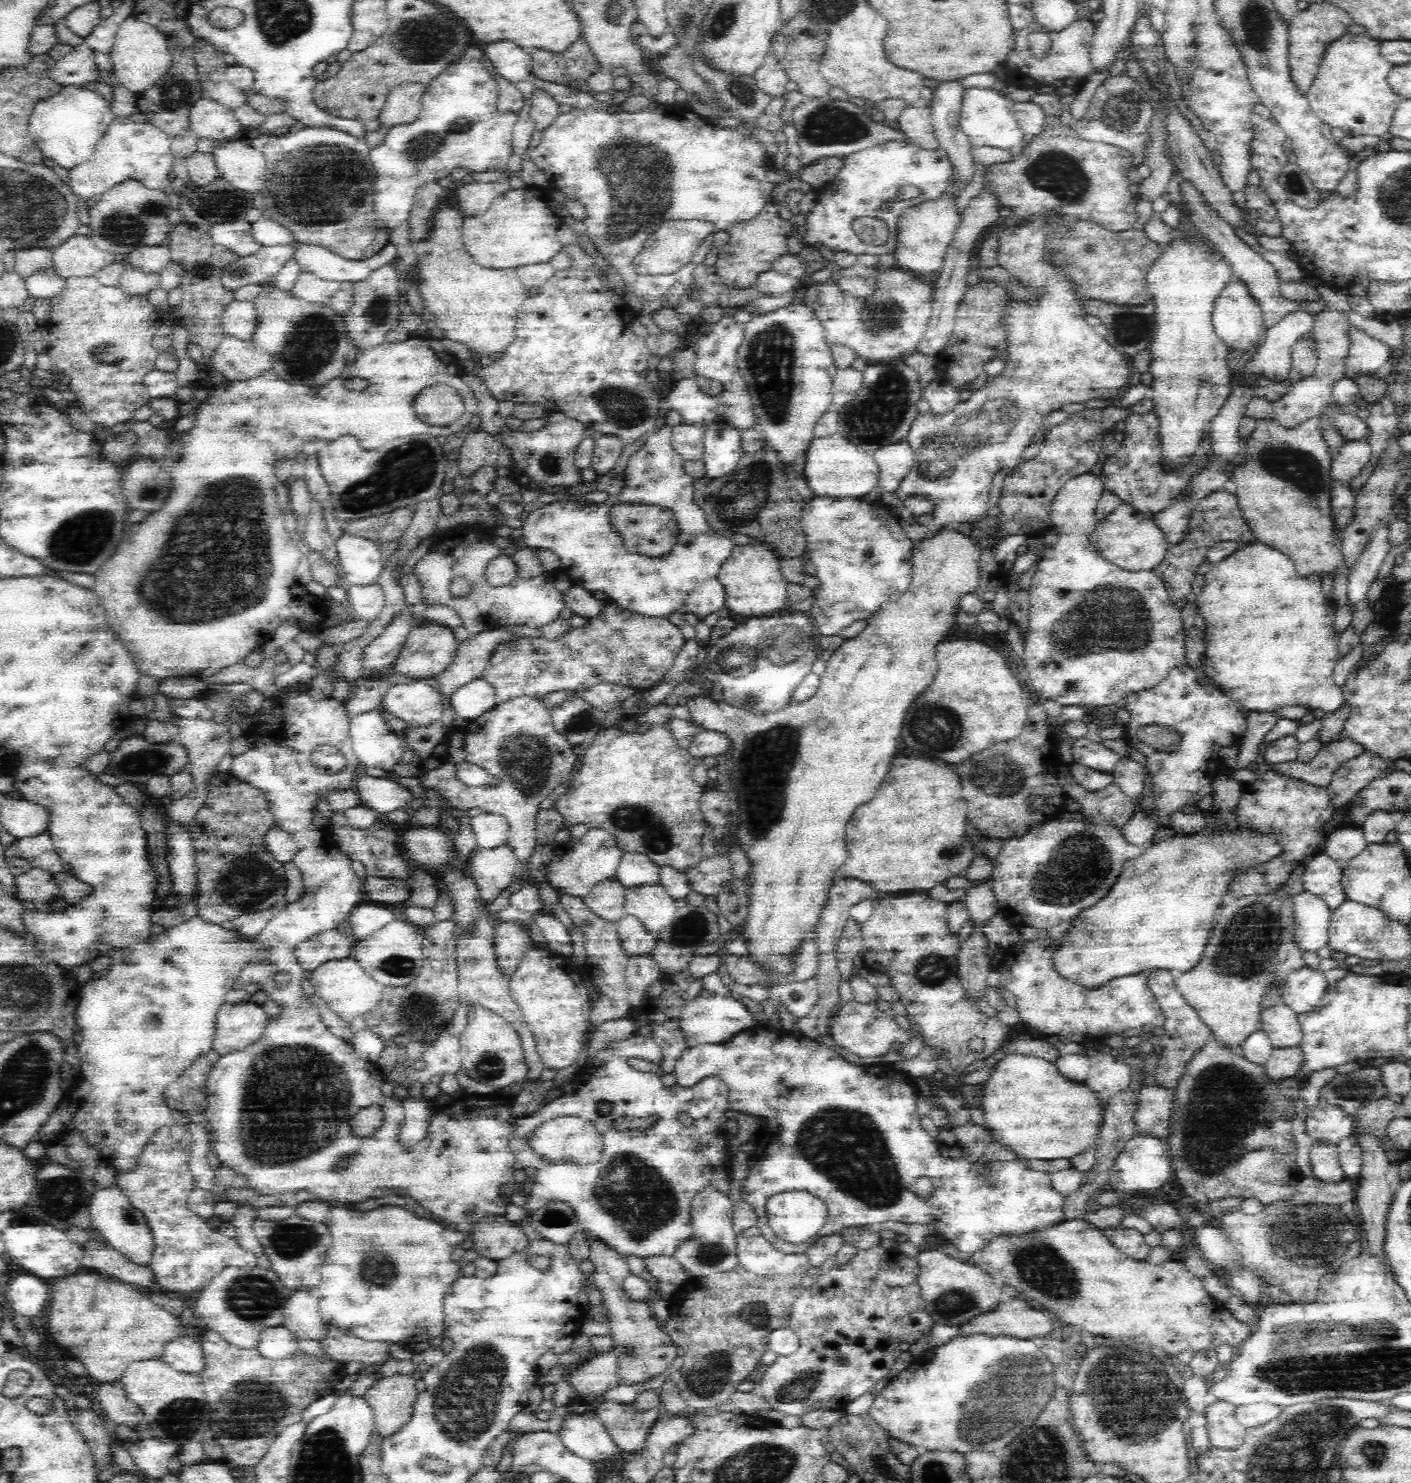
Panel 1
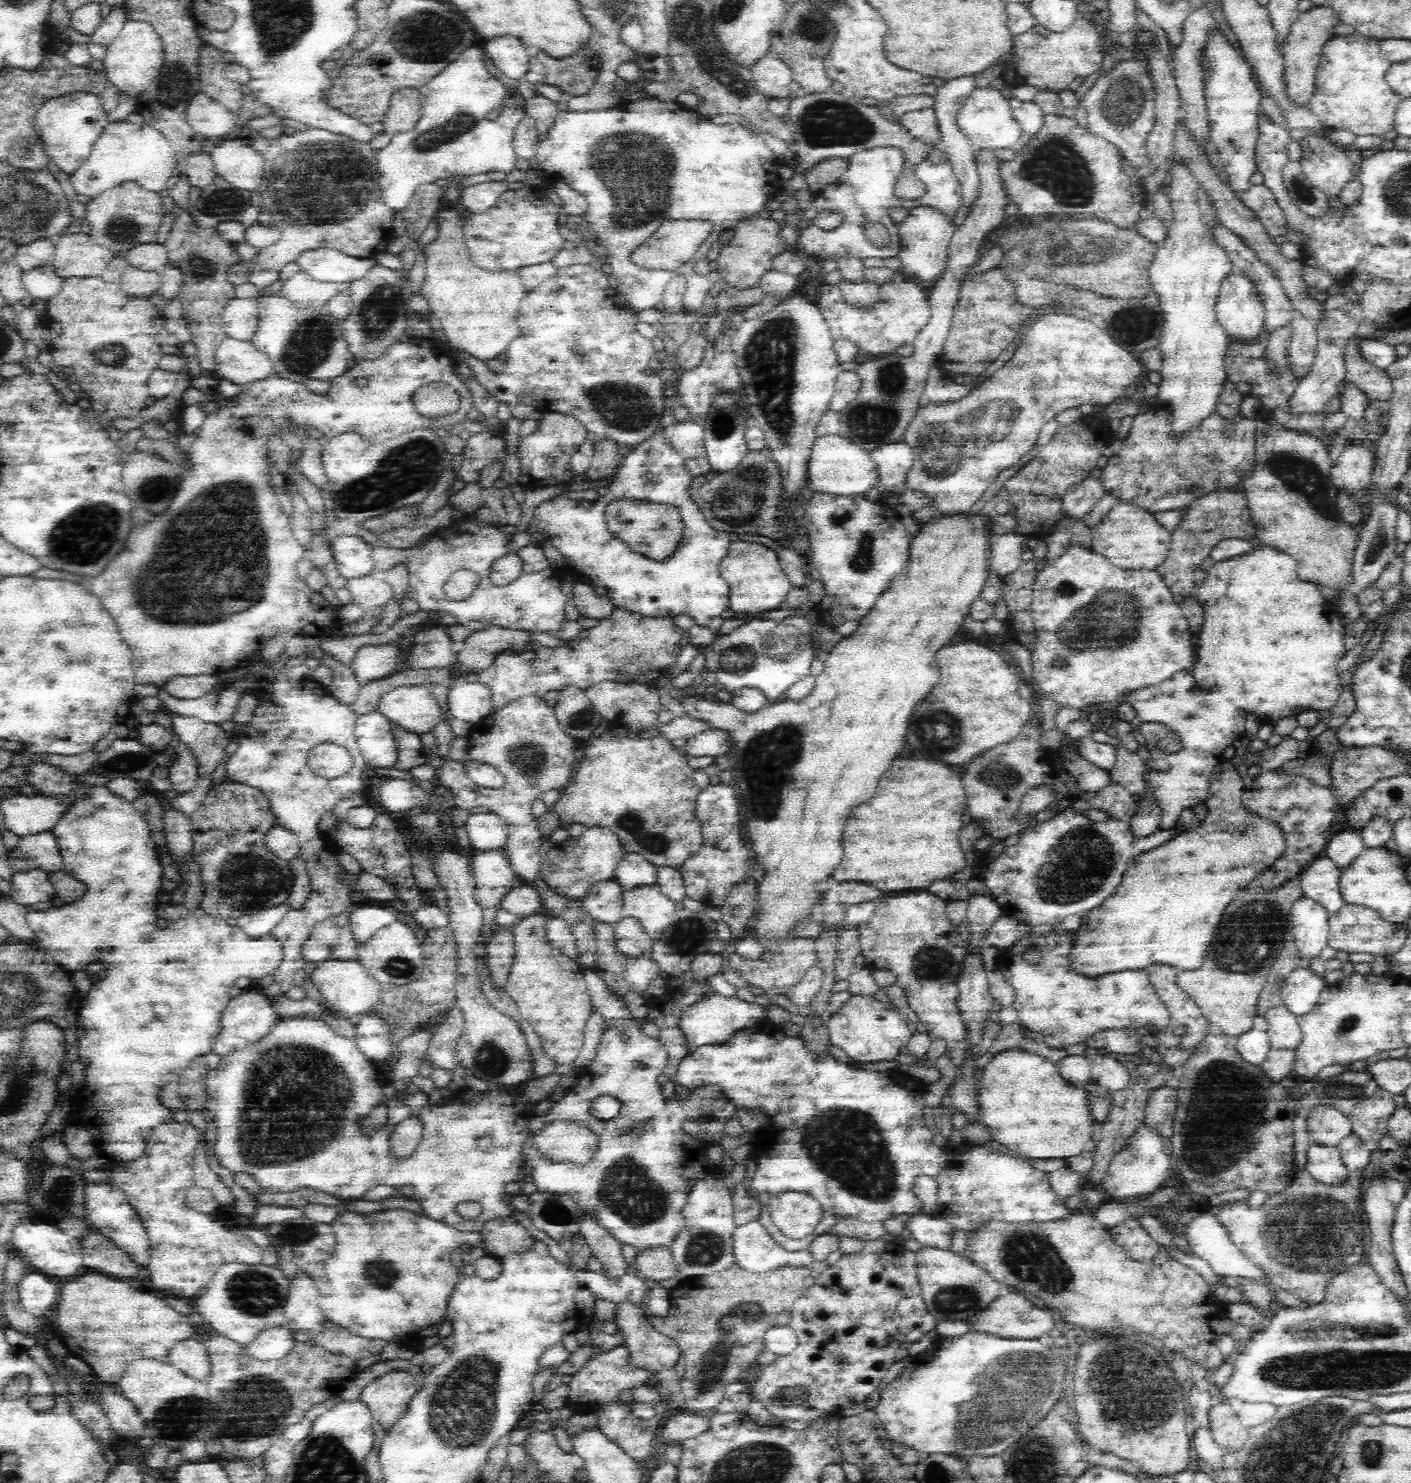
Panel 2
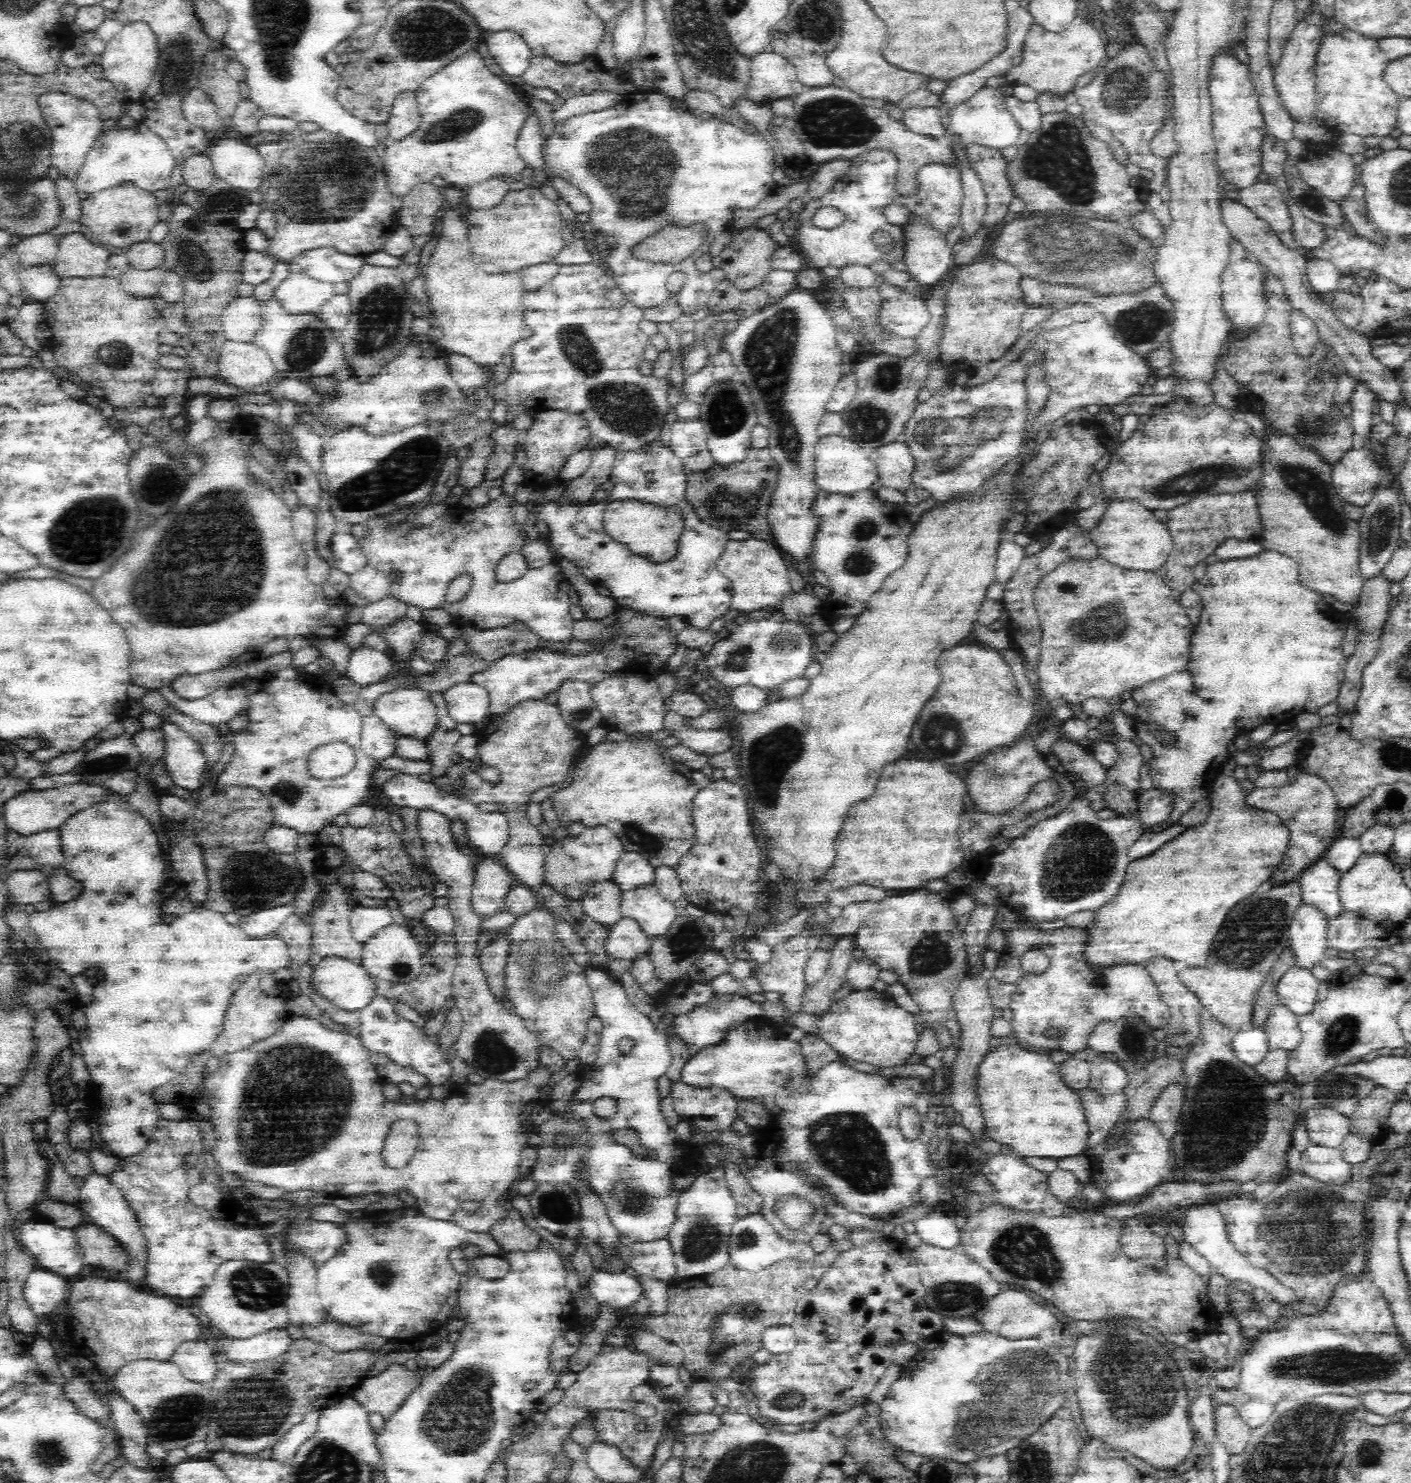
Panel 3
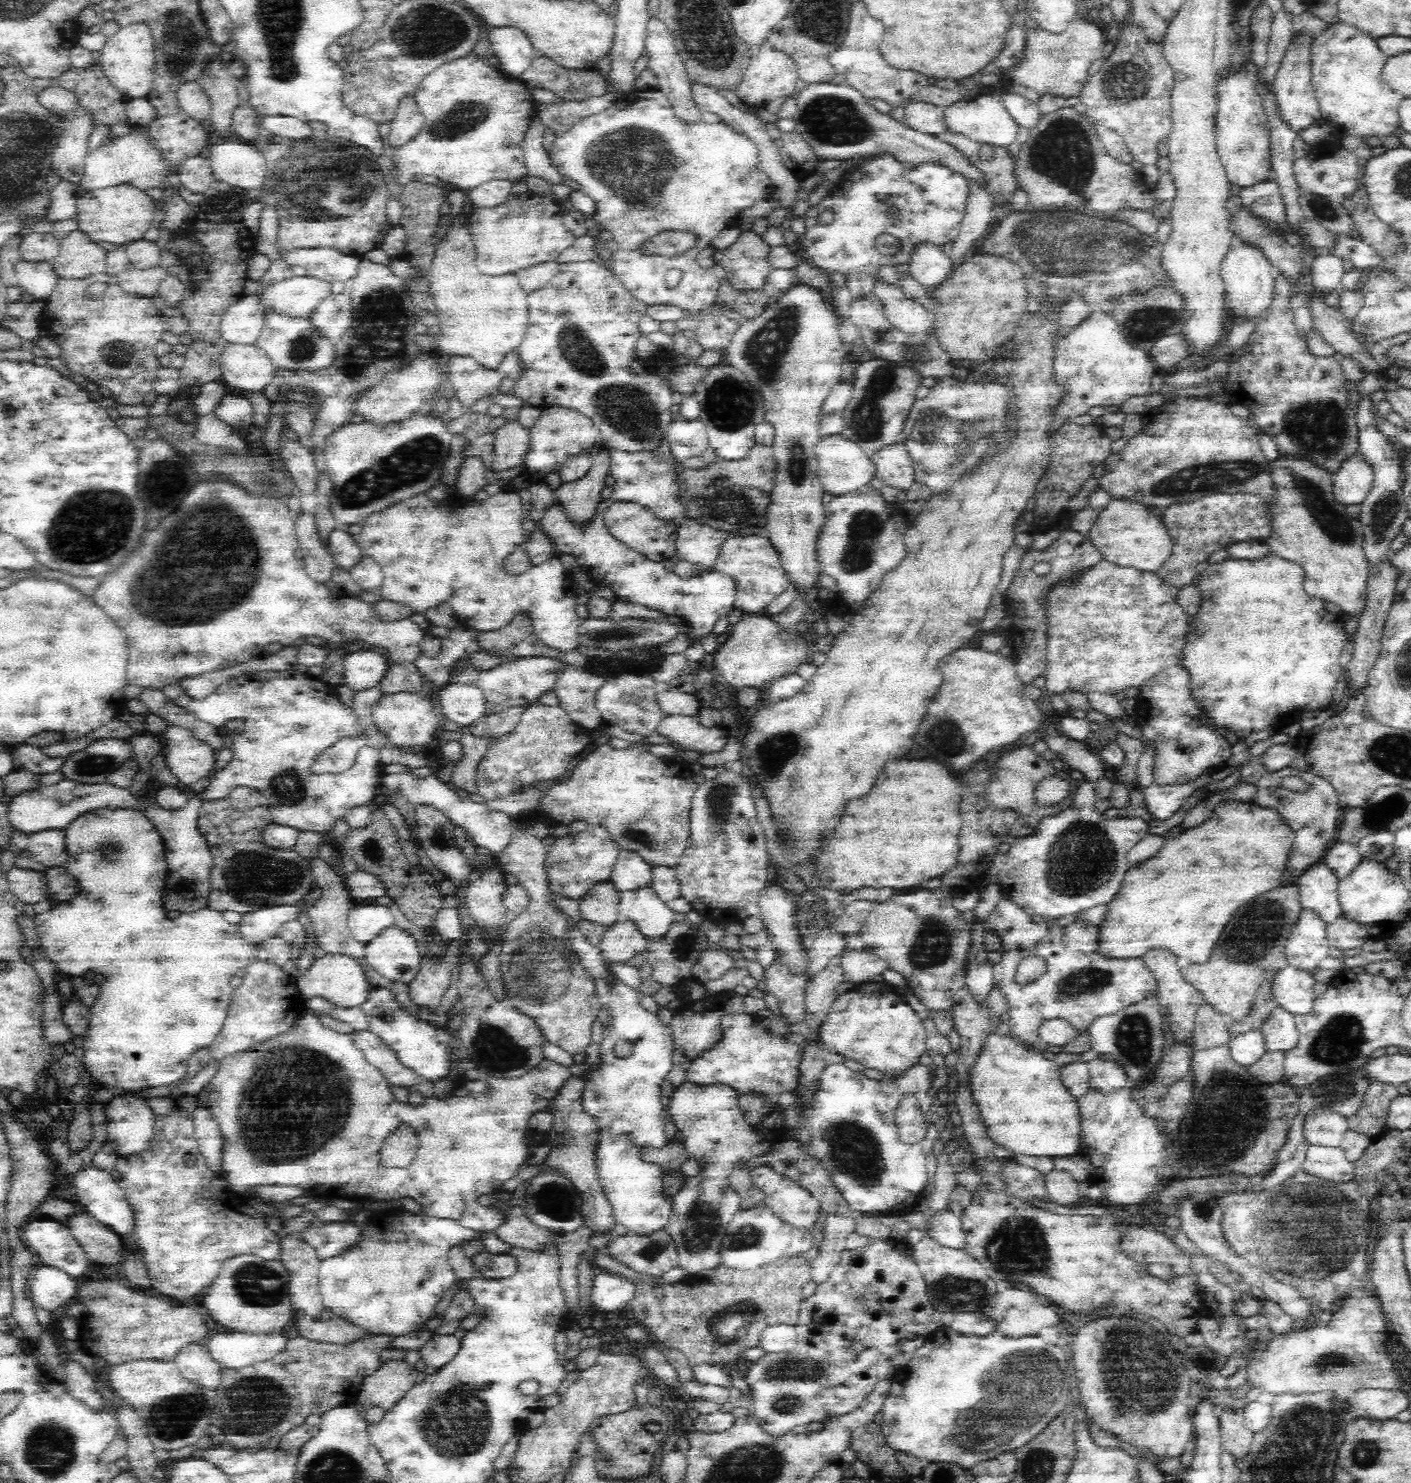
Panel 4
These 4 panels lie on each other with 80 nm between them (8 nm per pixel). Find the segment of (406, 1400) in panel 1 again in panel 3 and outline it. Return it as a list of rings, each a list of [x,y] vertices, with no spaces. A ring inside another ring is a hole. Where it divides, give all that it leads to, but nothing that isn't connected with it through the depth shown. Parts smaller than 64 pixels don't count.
[[[390,1364],[386,1370],[367,1377],[353,1394],[368,1412],[379,1412],[388,1420],[418,1386],[416,1374],[404,1364]]]

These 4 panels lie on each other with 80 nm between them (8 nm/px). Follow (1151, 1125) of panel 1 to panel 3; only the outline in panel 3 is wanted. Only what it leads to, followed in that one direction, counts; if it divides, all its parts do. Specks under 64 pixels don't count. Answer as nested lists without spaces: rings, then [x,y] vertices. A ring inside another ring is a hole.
[[[1183,1080],[1164,1088],[1152,1105],[1148,1119],[1156,1123],[1166,1138],[1172,1138],[1176,1134],[1176,1126],[1178,1118],[1182,1114],[1184,1098],[1186,1098],[1186,1087],[1184,1087]]]

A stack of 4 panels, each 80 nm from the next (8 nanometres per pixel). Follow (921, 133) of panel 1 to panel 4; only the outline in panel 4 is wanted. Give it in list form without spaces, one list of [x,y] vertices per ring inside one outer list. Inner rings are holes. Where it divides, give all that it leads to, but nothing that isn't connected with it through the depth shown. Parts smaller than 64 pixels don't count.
[[[911,102],[905,107],[902,120],[911,129],[924,134],[942,134],[947,130],[945,108],[928,102]]]

